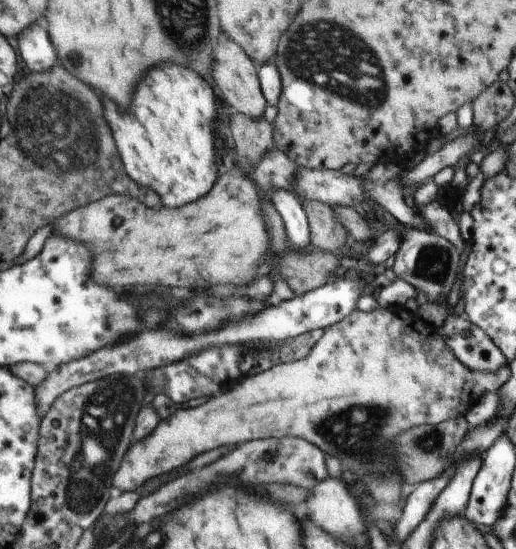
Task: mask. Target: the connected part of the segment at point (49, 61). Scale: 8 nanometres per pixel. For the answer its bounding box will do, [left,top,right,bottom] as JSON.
[19,23,57,73]

